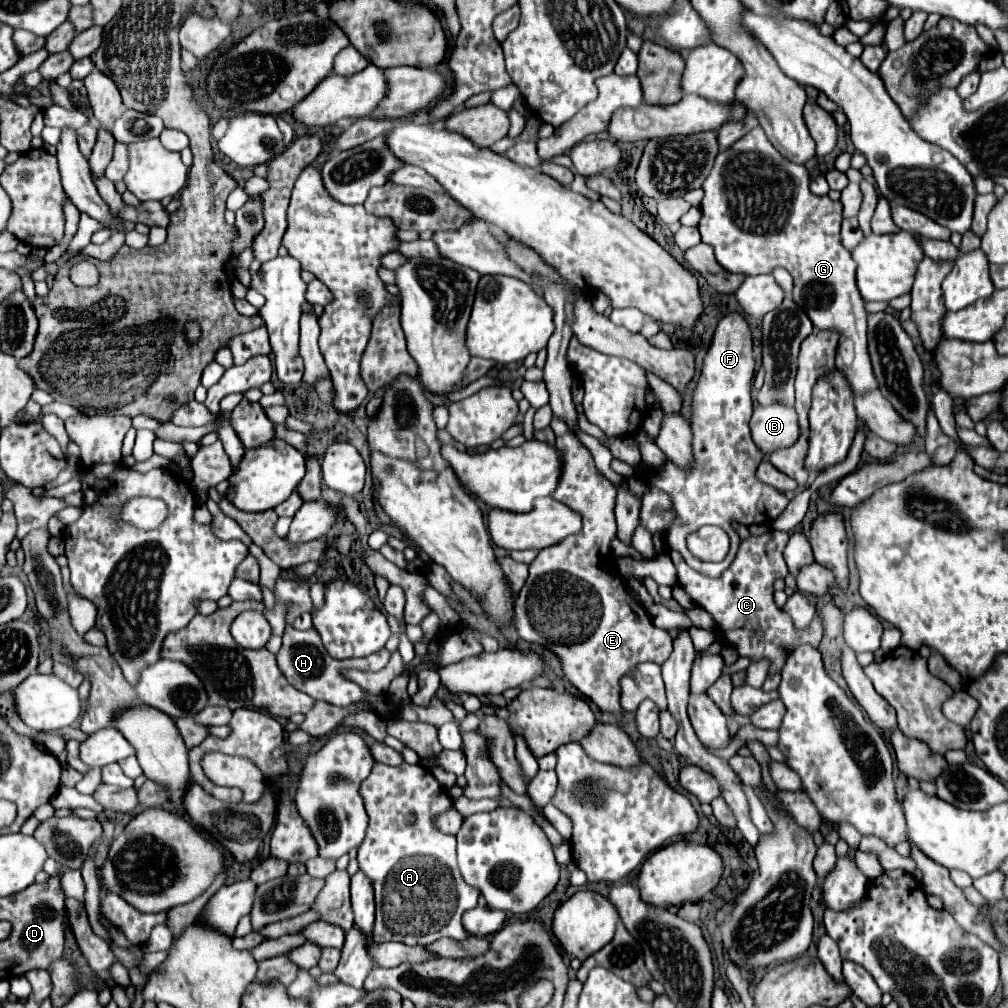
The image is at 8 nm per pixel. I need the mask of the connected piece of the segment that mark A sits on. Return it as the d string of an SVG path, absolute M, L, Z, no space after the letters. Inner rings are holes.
M377 762L371 774L361 782L359 792L361 792L361 798L365 802L365 810L369 816L369 828L357 852L357 860L359 860L361 872L369 878L373 892L375 892L377 918L375 918L375 928L373 928L373 940L381 940L381 942L397 940L407 946L425 946L445 936L455 938L455 940L467 940L469 932L473 932L473 936L489 936L503 926L507 914L501 910L493 910L489 906L477 906L479 890L469 886L463 880L459 866L457 866L455 836L443 834L435 826L435 818L447 812L453 806L453 800L449 792L433 778L433 774L425 766L421 764L387 766L387 764Z

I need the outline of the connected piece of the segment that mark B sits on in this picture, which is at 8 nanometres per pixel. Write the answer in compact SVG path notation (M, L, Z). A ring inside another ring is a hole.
M769 404L755 406L751 418L753 442L765 452L791 446L799 438L799 422L795 406Z

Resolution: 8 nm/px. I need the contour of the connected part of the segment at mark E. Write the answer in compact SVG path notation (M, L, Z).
M553 416L551 428L557 436L557 448L565 452L565 476L561 476L561 484L557 486L557 492L553 492L555 500L561 500L569 508L581 512L583 516L583 528L577 536L569 536L569 540L563 540L561 544L555 544L553 548L545 548L537 554L537 558L529 564L529 578L515 598L515 618L513 628L521 640L537 642L549 650L553 650L561 664L565 676L575 684L575 688L587 696L591 702L595 702L603 712L611 712L613 716L623 714L621 708L621 678L633 672L641 662L653 662L663 666L663 662L671 656L673 644L665 630L653 626L649 614L633 596L629 596L625 588L625 580L621 574L617 574L607 562L605 556L609 552L609 542L615 538L615 496L617 490L613 484L597 470L591 452L581 444L581 440L569 430L569 426Z

